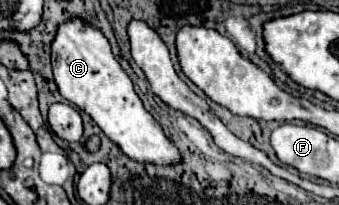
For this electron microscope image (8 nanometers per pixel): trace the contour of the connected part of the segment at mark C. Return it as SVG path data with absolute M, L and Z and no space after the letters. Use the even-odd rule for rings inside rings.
M81 18L61 24L57 38L53 40L51 64L61 96L87 112L127 158L155 166L173 166L183 162L179 148L163 134L163 128L145 110L141 98L133 90L131 78L115 60L107 38L97 28L85 24Z

